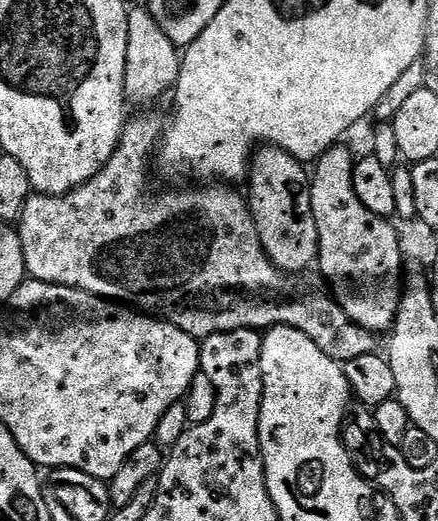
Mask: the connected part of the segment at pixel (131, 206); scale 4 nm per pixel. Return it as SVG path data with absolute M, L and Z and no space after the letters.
M138 113L135 117L127 118L126 126L122 128L122 136L118 147L109 152L108 158L103 162L100 173L92 177L84 185L80 185L67 195L39 195L31 194L28 205L24 205L24 213L18 218L16 230L20 237L20 245L24 249L24 261L26 262L26 273L29 278L39 279L45 283L55 283L61 287L75 287L89 295L98 295L102 299L111 300L119 305L129 305L134 309L141 309L146 313L153 313L157 318L166 320L167 323L184 329L194 339L199 341L206 339L209 335L215 335L221 331L235 331L236 329L269 329L271 327L291 327L300 329L307 337L312 337L328 357L337 359L339 363L346 364L352 357L364 357L375 354L374 339L375 332L365 331L360 325L356 325L344 313L344 309L338 304L338 300L328 290L327 284L321 278L310 273L287 273L281 271L276 264L266 255L262 247L260 237L256 233L254 218L250 212L249 202L242 199L234 192L235 188L230 185L186 185L183 191L162 191L157 195L150 191L150 179L146 174L150 171L150 159L155 158L156 148L164 134L164 123L150 113Z

